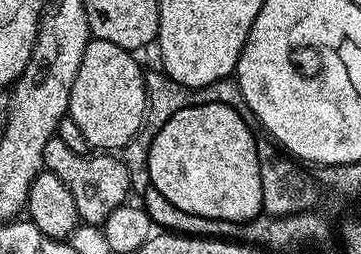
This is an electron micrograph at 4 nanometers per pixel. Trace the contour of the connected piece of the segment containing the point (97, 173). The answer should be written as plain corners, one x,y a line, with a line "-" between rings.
52,136
49,142
45,142
45,154
43,155
44,169
53,174
57,174
57,178
61,178
61,182
65,182
65,186
69,186
69,194
73,194
73,202
77,202
77,214
80,221
85,224
94,224
101,226
109,218
109,214
113,214
113,210
117,210
122,204
128,203
131,192
131,176
127,173
127,168
118,160
115,154
88,154
82,156
69,150
69,146
65,146
65,142
61,142
59,136

